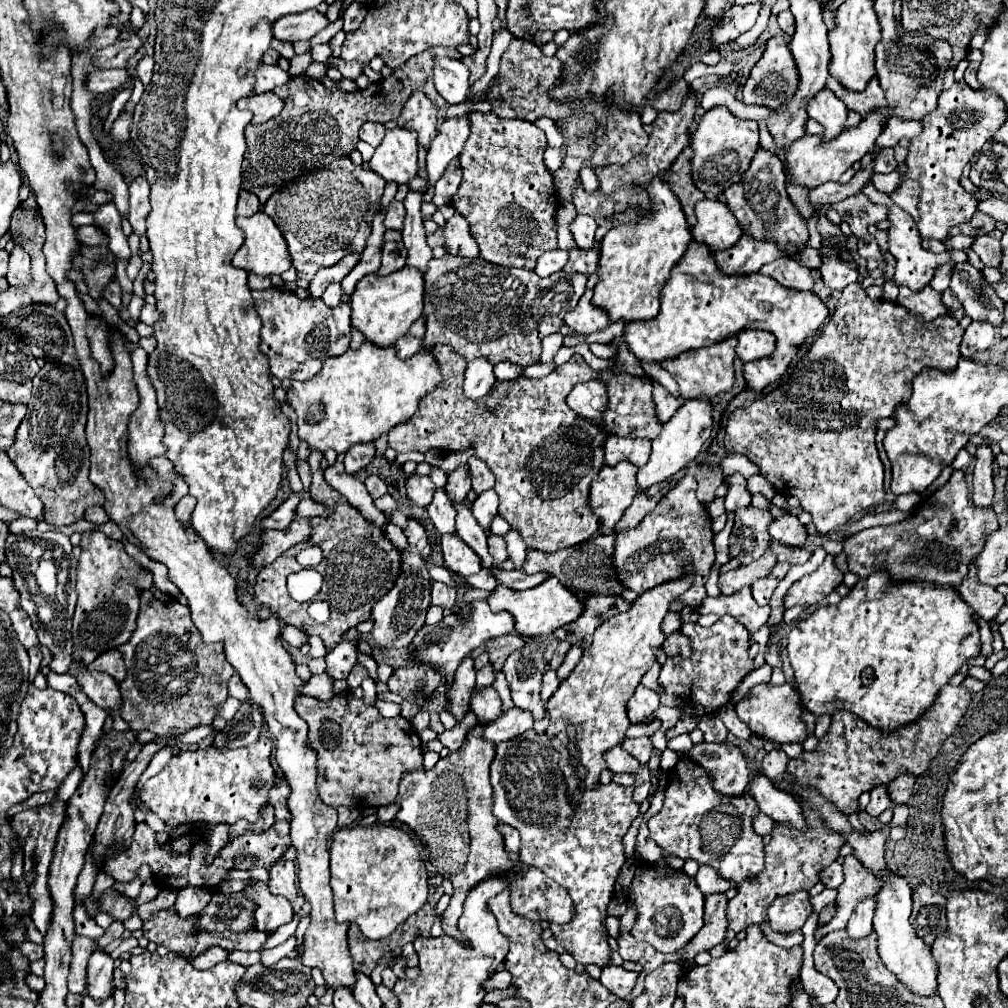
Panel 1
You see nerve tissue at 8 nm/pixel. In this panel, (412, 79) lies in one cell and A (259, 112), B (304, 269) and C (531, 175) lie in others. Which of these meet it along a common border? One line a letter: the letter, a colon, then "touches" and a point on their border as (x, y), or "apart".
A: touches (275, 115)
B: touches (303, 174)
C: apart

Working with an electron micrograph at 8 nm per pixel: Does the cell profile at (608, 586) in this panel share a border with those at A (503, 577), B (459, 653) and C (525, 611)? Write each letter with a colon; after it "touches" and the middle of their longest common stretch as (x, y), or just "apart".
A: touches (536, 572)
B: apart
C: touches (566, 587)

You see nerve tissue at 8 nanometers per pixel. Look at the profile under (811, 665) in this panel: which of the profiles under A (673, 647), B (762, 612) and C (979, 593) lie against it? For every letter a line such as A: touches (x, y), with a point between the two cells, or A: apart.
A: apart
B: apart
C: touches (966, 602)

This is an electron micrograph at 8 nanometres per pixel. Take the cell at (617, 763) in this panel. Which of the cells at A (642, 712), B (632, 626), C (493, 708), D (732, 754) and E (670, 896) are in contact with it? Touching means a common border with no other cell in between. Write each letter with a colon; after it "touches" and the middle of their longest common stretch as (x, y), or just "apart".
A: apart
B: touches (606, 752)
C: apart
D: apart
E: apart

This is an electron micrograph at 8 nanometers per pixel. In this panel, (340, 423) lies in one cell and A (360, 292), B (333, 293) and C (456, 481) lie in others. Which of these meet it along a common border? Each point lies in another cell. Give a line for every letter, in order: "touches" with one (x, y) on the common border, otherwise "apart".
A: touches (378, 345)
B: apart
C: apart

